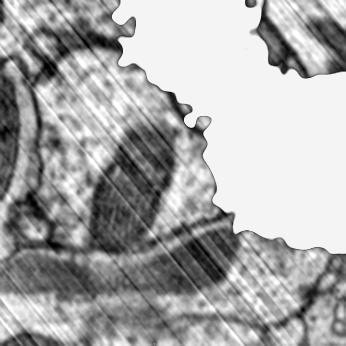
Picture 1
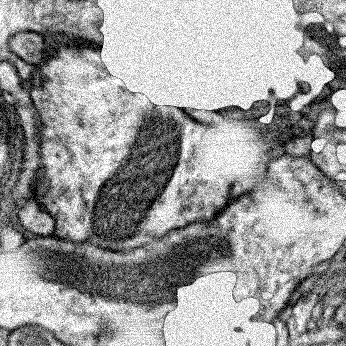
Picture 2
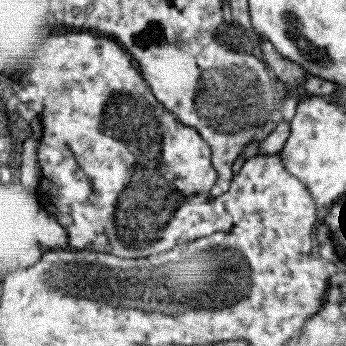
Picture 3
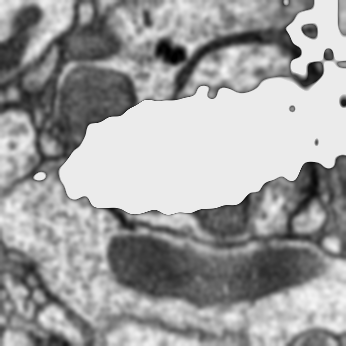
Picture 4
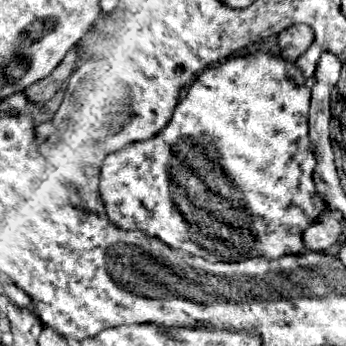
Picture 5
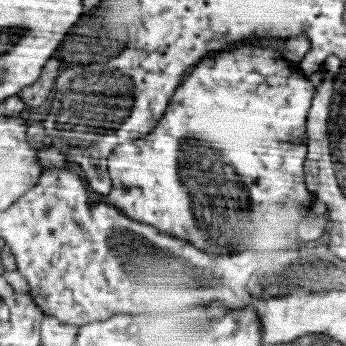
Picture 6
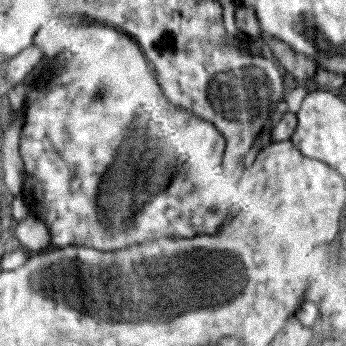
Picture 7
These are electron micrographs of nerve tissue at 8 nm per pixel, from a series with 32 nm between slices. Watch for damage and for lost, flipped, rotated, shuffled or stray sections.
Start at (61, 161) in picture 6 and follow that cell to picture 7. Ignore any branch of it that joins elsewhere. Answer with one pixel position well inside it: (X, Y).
(286, 125)

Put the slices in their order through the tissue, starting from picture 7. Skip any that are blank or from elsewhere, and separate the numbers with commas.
7, 3, 4, 2, 5, 1, 6

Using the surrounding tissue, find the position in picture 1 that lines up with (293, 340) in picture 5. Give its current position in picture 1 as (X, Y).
(61, 331)

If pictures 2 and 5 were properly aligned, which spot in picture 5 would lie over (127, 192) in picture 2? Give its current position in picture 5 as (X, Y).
(212, 207)

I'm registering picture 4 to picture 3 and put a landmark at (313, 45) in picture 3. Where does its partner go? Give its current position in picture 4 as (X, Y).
(8, 43)

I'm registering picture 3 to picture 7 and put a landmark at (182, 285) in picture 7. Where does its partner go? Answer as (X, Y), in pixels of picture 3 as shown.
(189, 285)

